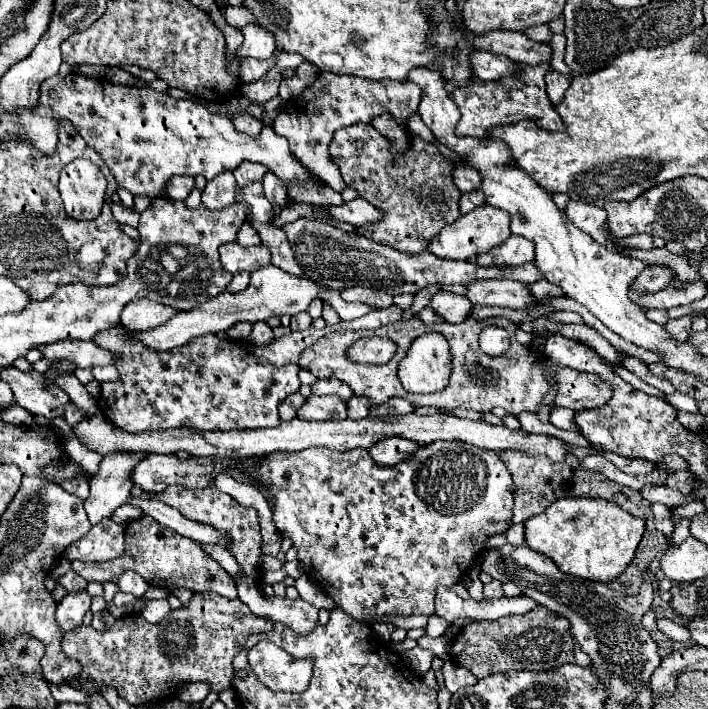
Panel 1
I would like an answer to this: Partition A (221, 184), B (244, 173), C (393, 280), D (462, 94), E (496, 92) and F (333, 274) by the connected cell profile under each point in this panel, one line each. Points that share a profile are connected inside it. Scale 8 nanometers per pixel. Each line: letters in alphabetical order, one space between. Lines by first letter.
A
B
C F
D E

